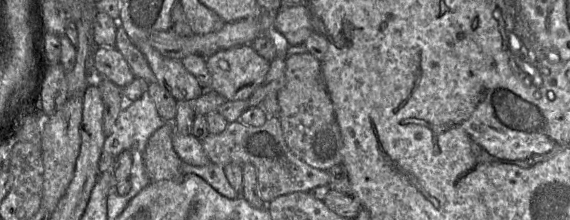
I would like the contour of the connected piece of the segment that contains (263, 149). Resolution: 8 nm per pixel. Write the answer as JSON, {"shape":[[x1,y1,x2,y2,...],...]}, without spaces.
{"shape":[[278,115,267,117,261,126,245,125,239,121,230,122,221,133,208,134,201,142,204,152,214,164,253,164,257,177,256,193,265,204,281,195,309,192,318,186,328,185,330,180,327,170,308,165,290,150,284,139]]}

